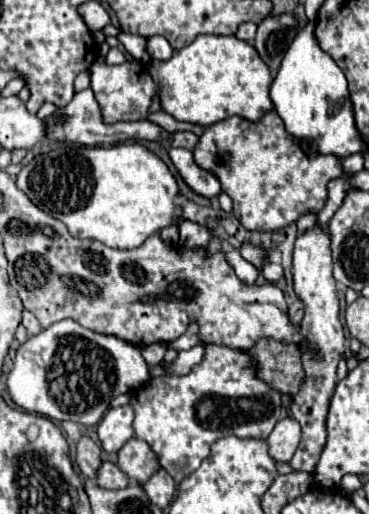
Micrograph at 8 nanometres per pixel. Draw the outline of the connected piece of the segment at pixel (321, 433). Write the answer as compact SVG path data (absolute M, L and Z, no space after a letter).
M312 228L300 238L296 238L294 248L294 292L304 302L304 318L302 318L302 364L304 364L304 384L298 394L290 400L292 418L302 426L302 442L290 460L290 466L296 472L314 474L318 464L318 454L322 454L322 446L326 446L326 406L330 406L330 394L334 394L336 386L336 366L342 360L346 350L346 338L342 324L338 320L338 294L336 280L332 276L332 258L330 258L330 236Z

